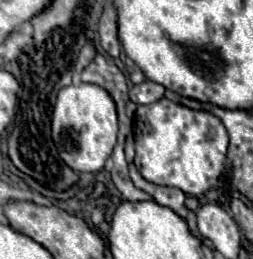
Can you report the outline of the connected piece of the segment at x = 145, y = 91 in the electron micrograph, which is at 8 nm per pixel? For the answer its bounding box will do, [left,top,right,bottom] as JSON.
[130,81,164,105]

